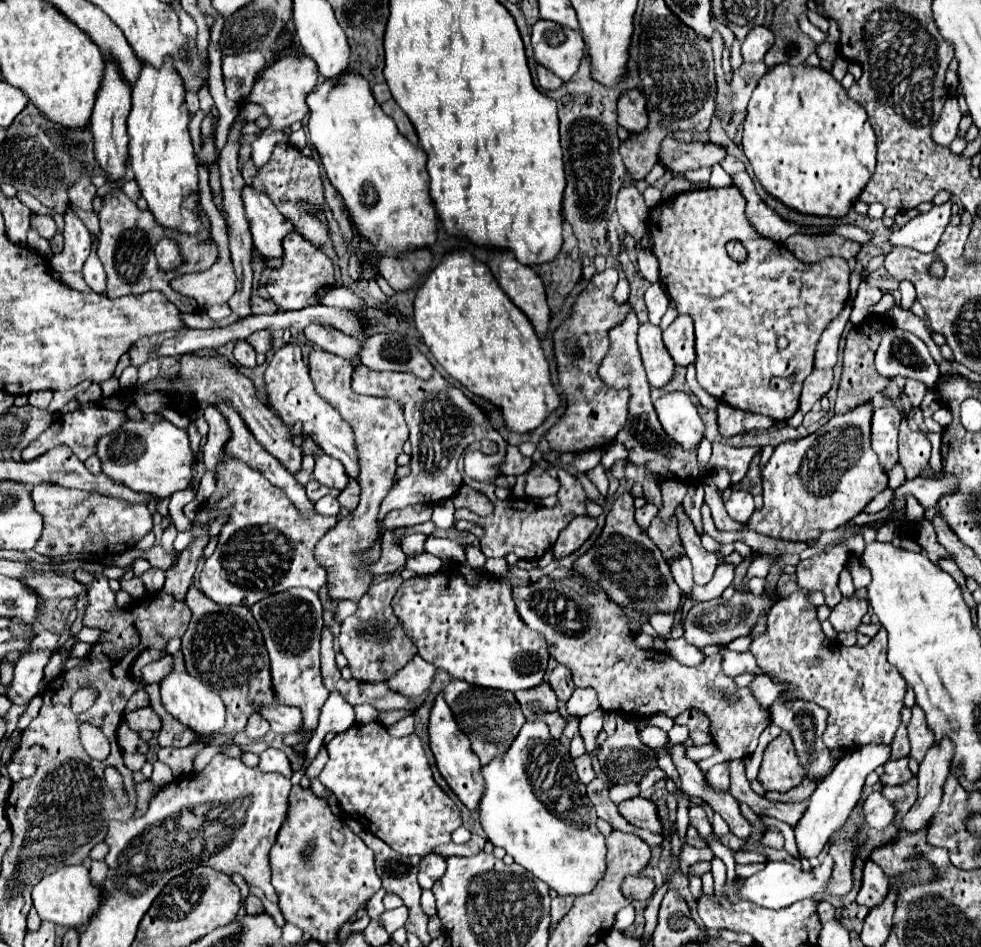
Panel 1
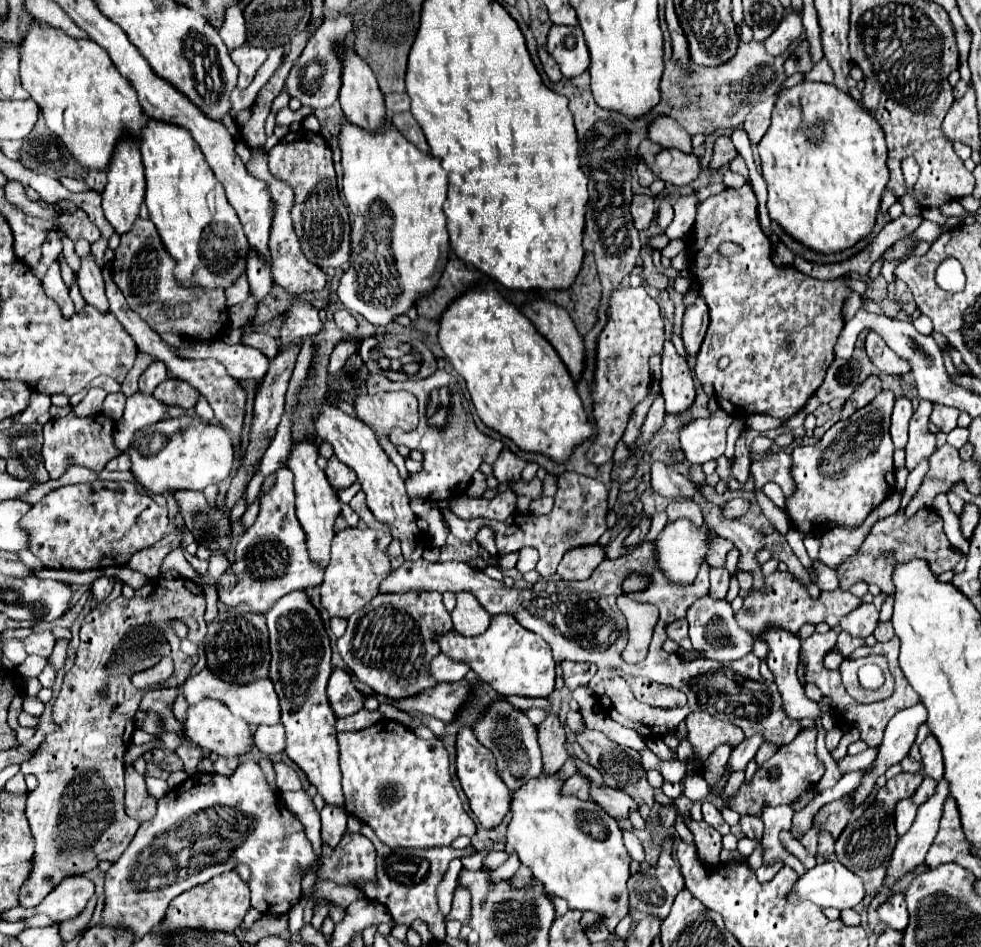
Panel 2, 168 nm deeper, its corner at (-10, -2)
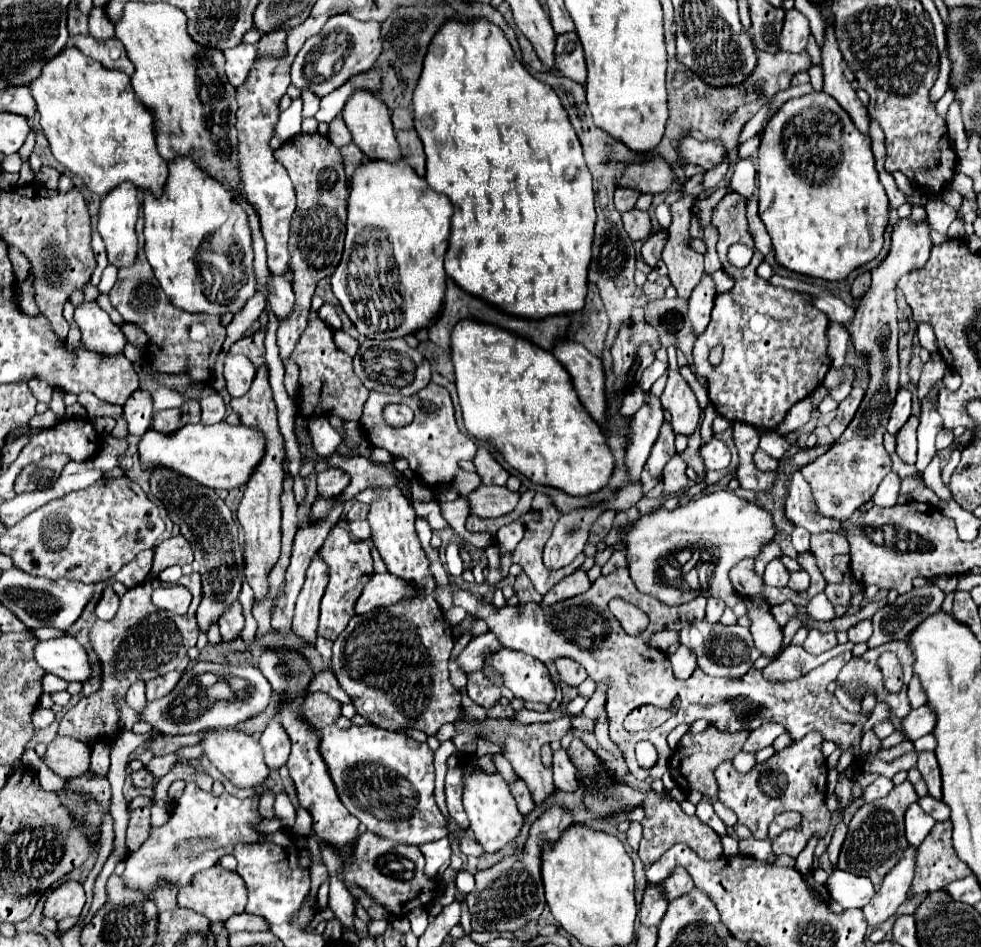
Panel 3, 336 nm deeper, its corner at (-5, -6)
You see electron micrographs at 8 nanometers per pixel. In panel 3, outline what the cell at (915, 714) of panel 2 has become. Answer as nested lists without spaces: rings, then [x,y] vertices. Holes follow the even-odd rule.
[[[925,705],[919,709],[911,709],[909,715],[901,719],[901,727],[903,727],[903,735],[909,741],[915,741],[933,731],[933,711],[929,711]]]

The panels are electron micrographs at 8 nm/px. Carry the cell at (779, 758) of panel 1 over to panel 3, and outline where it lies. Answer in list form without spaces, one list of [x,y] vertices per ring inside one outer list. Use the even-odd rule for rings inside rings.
[[[815,731],[805,735],[801,741],[791,743],[787,749],[777,751],[765,763],[757,763],[749,773],[735,773],[731,763],[721,763],[717,767],[717,783],[719,783],[719,801],[729,807],[739,823],[751,829],[755,839],[767,839],[767,829],[771,821],[785,811],[799,811],[803,819],[797,829],[784,831],[773,841],[773,851],[777,855],[797,857],[807,839],[817,833],[823,837],[829,829],[831,812],[825,803],[827,793],[827,763],[821,755],[823,737]]]

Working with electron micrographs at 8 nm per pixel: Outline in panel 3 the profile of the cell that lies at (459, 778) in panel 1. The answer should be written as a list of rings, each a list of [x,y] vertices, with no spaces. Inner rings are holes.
[[[479,767],[463,777],[463,807],[469,819],[469,825],[475,833],[475,839],[481,843],[481,847],[489,853],[495,853],[503,849],[509,841],[513,841],[523,825],[523,815],[517,811],[515,799],[501,777],[501,773],[487,773]]]

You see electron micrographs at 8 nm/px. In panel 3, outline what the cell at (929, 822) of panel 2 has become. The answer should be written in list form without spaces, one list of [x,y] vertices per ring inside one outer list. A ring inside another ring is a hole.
[[[909,845],[903,857],[899,859],[899,863],[885,875],[881,889],[873,895],[869,905],[865,905],[863,913],[869,925],[879,927],[907,899],[915,875],[915,855],[917,855],[917,847]]]

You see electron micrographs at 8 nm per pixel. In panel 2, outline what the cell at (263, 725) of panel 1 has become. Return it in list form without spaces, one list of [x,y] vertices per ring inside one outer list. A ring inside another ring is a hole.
[[[276,723],[276,725],[260,725],[258,731],[254,733],[254,743],[266,755],[284,753],[286,737],[284,737],[282,723]]]

